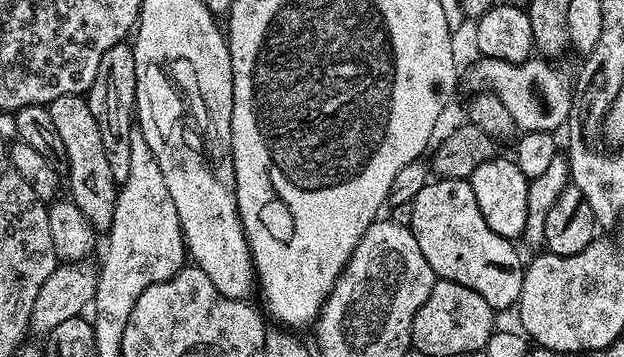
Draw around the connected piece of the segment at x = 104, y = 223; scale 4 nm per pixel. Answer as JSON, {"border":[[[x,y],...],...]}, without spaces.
{"border":[[[85,95],[61,96],[48,105],[48,122],[60,134],[66,155],[65,179],[70,179],[69,199],[80,206],[80,214],[88,218],[95,233],[109,233],[114,217],[114,203],[119,185],[114,183],[112,170],[108,167],[108,154],[104,154],[104,141],[100,139],[100,126],[92,118]]]}

